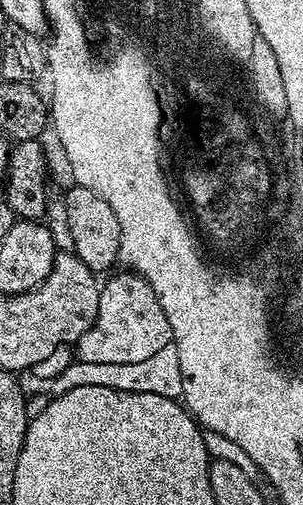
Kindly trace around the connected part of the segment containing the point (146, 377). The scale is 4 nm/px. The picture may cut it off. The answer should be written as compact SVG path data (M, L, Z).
M171 342L150 358L138 363L85 363L77 359L49 383L50 392L54 396L64 394L65 391L71 391L76 387L89 386L110 387L113 390L134 391L138 394L162 395L165 398L180 398L182 380L177 347Z

